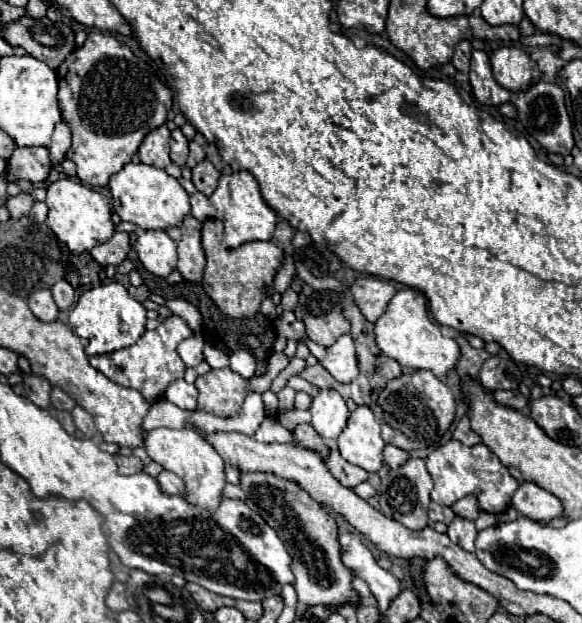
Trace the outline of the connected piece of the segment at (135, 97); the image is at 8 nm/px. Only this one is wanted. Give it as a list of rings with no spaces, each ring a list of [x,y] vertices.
[[[101,32],[87,34],[85,44],[57,68],[57,78],[59,108],[73,134],[67,158],[75,162],[83,184],[107,186],[109,178],[131,162],[143,138],[165,124],[173,94],[147,60],[135,56],[117,38]]]

